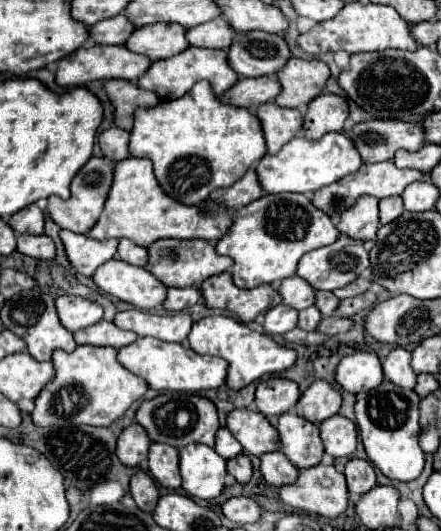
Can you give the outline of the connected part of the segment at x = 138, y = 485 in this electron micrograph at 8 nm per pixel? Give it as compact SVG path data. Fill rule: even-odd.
M138 471L138 473L130 479L130 495L132 495L132 499L136 501L138 509L152 513L154 507L156 507L156 503L158 503L160 491L158 491L156 483L152 481L152 477L150 477L148 473Z

